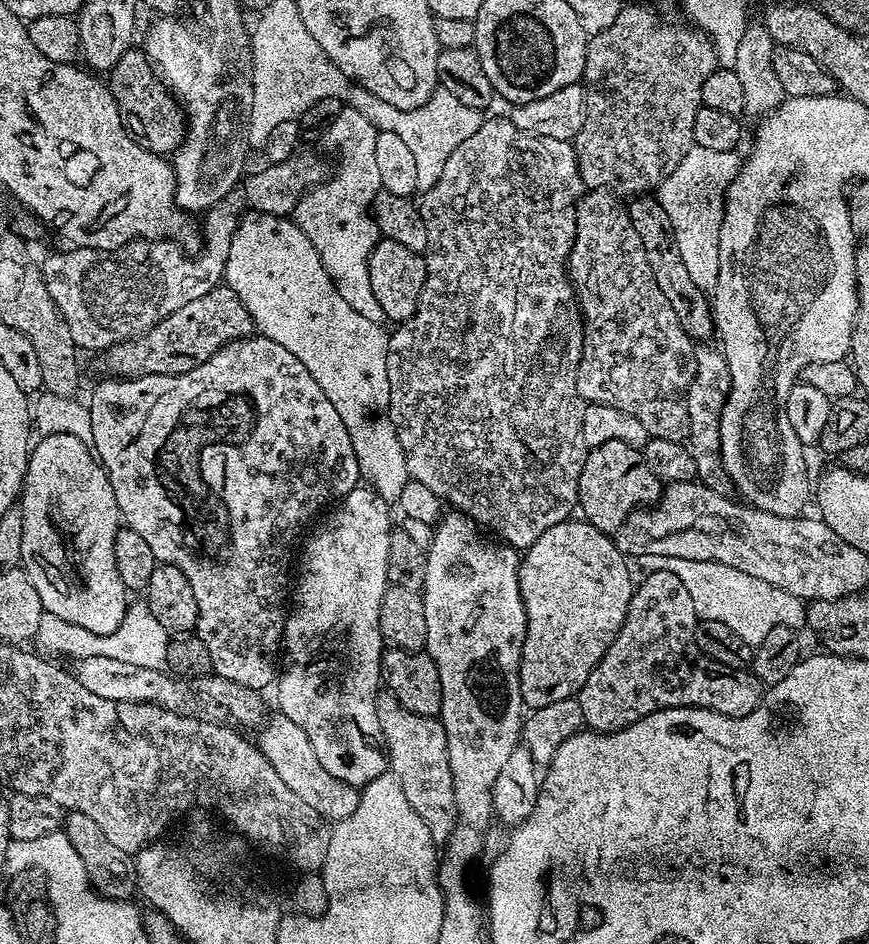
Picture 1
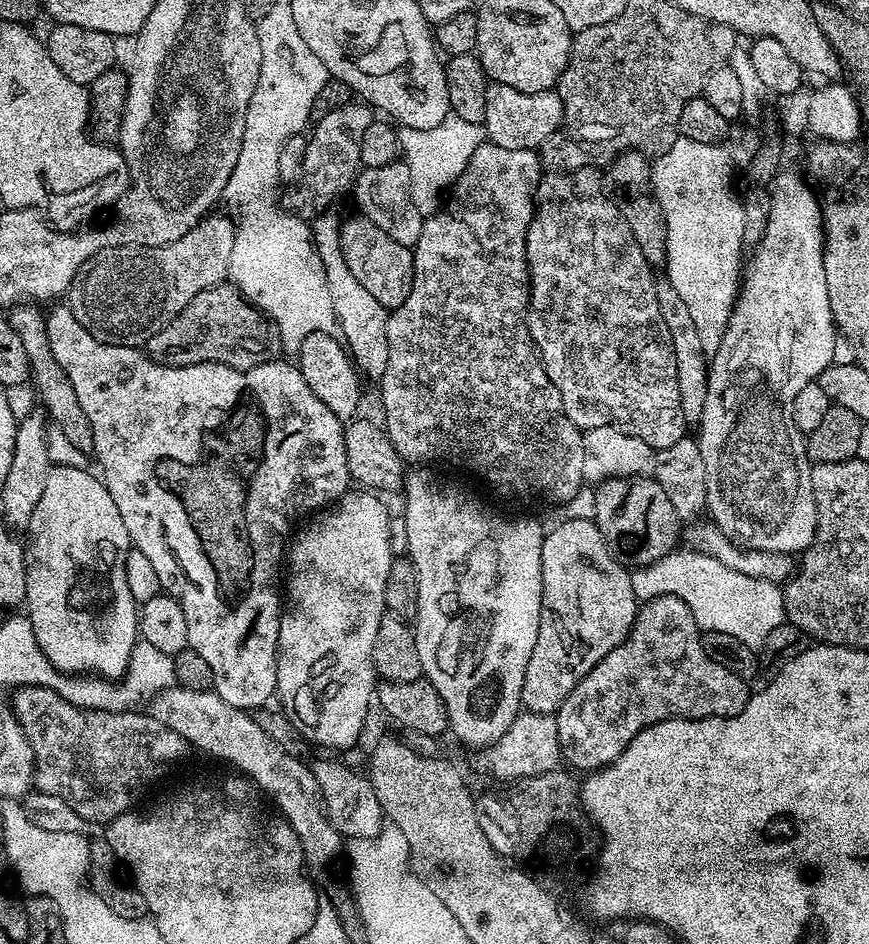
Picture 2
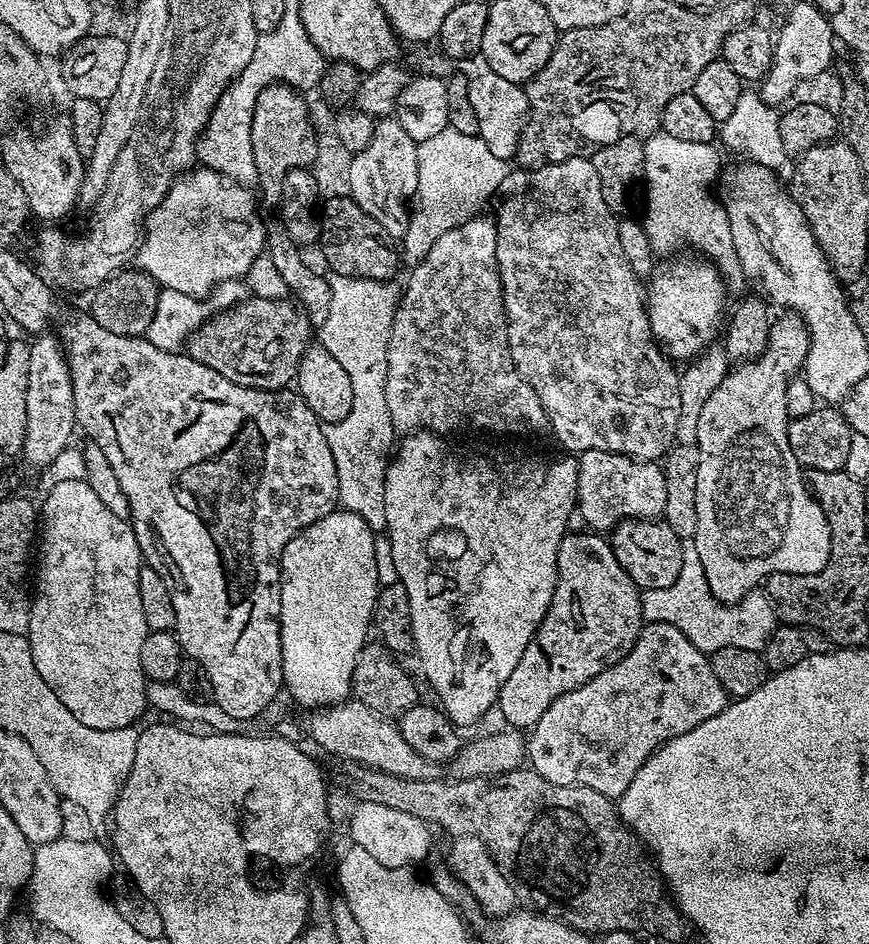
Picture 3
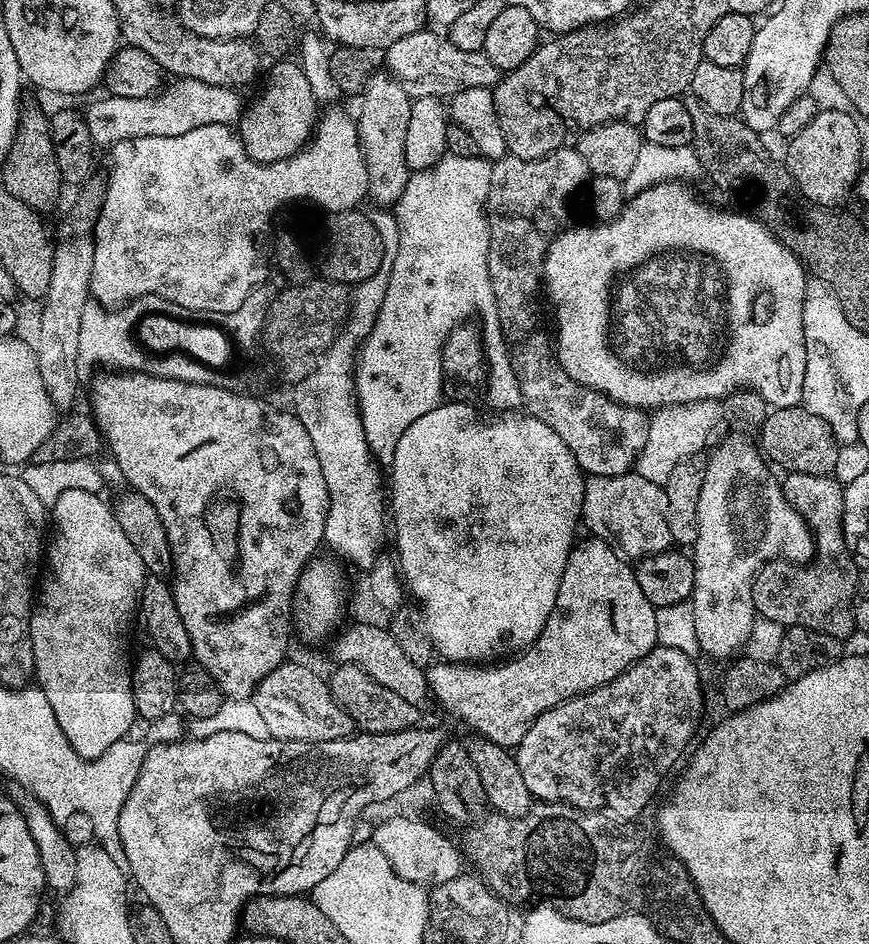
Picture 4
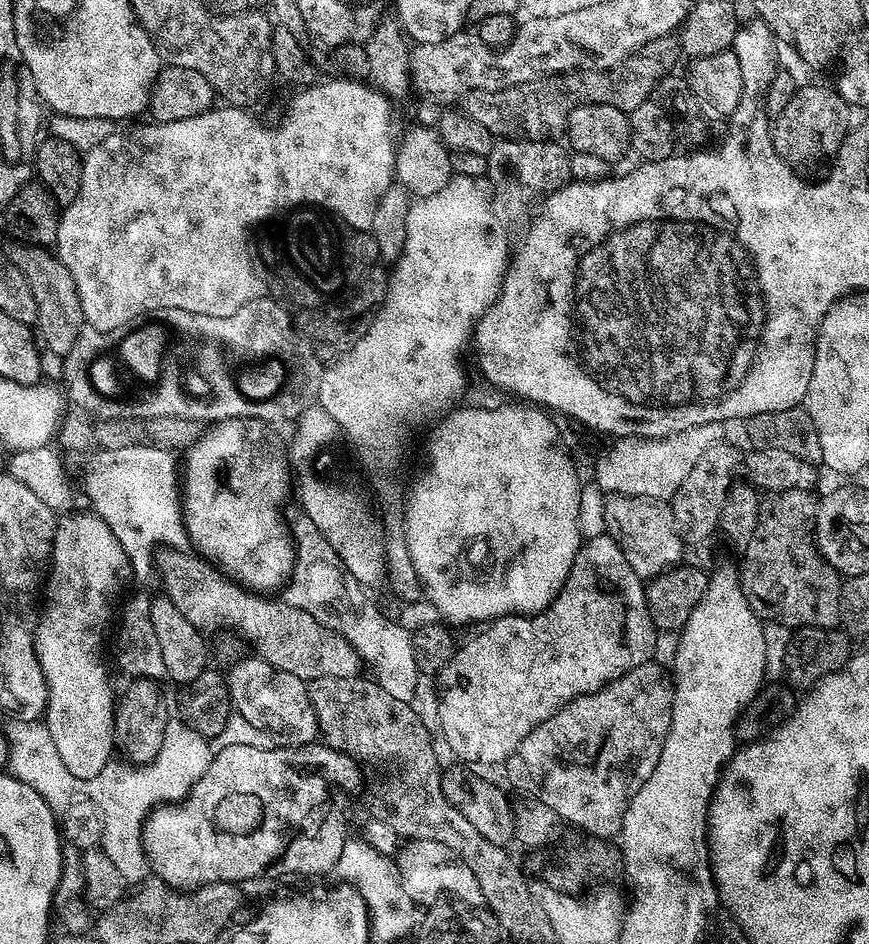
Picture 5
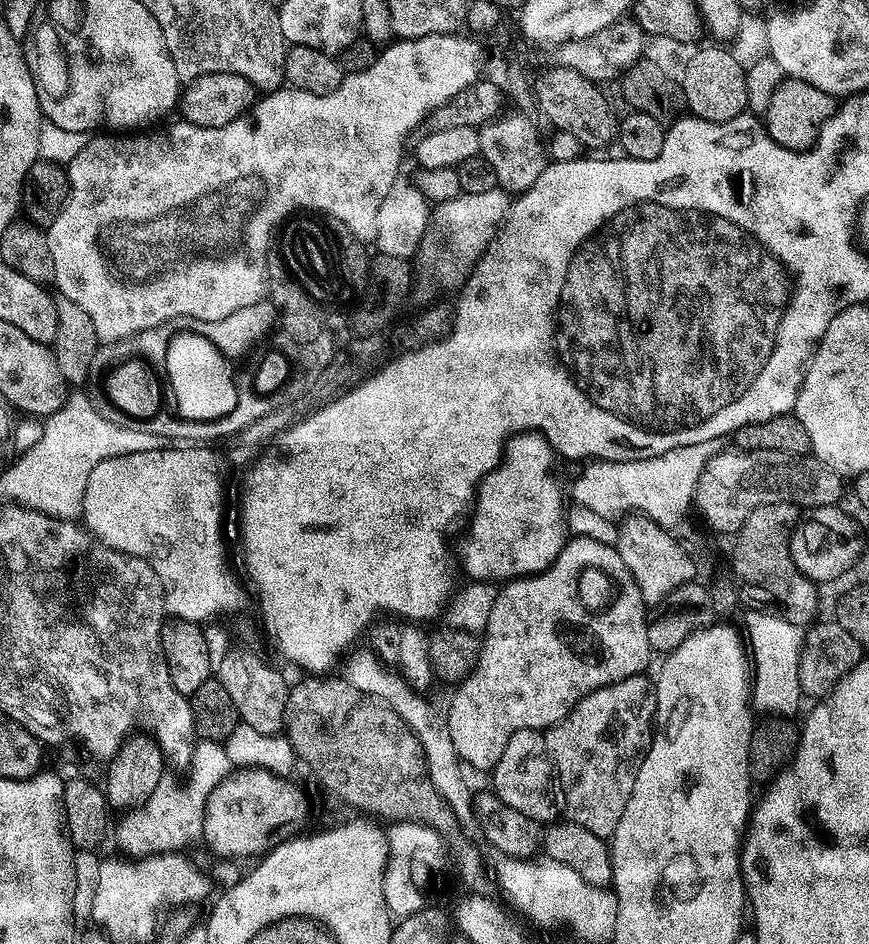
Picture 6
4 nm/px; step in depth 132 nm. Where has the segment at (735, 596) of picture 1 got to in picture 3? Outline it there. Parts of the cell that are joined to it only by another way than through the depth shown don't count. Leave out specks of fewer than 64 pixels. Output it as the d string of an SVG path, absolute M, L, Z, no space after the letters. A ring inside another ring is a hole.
M696 547L689 549L689 557L682 562L682 571L678 573L678 582L674 586L646 588L641 591L642 614L649 624L666 622L678 626L698 650L711 654L726 646L742 646L742 650L760 652L766 646L770 634L778 627L776 611L764 590L747 592L735 602L721 602L712 596L706 582L702 562L698 559Z

